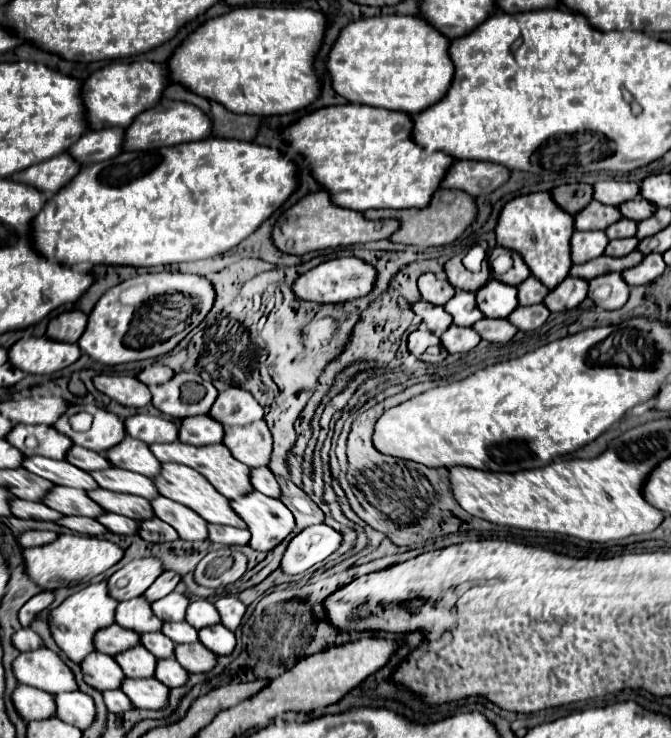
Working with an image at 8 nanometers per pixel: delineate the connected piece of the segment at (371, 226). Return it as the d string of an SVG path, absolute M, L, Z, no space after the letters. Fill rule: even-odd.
M317 191L303 197L299 203L295 203L287 213L283 213L277 219L277 225L273 229L273 243L285 253L303 255L315 249L333 249L333 247L347 247L347 245L357 245L367 241L389 239L389 235L393 235L397 229L399 229L397 219L387 219L387 221L363 219L361 211L353 211L353 209L331 203L329 191ZM319 221L327 221L327 225L321 227Z

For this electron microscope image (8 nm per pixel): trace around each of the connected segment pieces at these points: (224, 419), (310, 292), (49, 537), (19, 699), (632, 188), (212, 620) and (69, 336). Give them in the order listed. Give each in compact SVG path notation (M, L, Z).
M229 387L219 393L209 415L223 427L247 425L263 419L263 407L253 399L249 391L243 391L241 387Z
M337 257L337 259L329 259L321 265L317 265L315 269L303 273L295 285L293 291L297 297L305 299L305 301L317 301L317 303L341 303L341 301L351 301L357 297L369 297L375 291L375 283L377 283L377 267L357 259L357 257Z
M25 531L21 537L19 537L19 545L21 547L39 547L39 545L47 545L51 543L55 537L59 537L57 533L53 531Z
M19 685L13 693L13 703L25 721L49 719L55 715L55 699L47 691Z
M599 181L593 185L593 189L595 189L597 201L605 205L615 205L615 207L635 199L641 193L637 183L627 183L627 181Z
M207 599L193 601L187 609L187 623L191 623L195 629L211 627L219 623L219 611L215 611L215 605L209 603Z
M67 311L49 321L47 337L65 343L77 343L85 327L87 327L87 315L83 311Z

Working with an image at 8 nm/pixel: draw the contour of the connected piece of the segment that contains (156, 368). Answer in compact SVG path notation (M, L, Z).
M151 365L151 367L145 367L137 377L139 377L145 385L153 387L153 385L163 385L163 383L167 383L173 375L175 375L175 371L169 369L169 367L165 367L165 365Z

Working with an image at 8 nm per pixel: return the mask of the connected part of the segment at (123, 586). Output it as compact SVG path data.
M155 557L135 559L111 575L111 579L107 581L109 593L117 601L141 597L161 573L163 565L159 563L159 559Z

